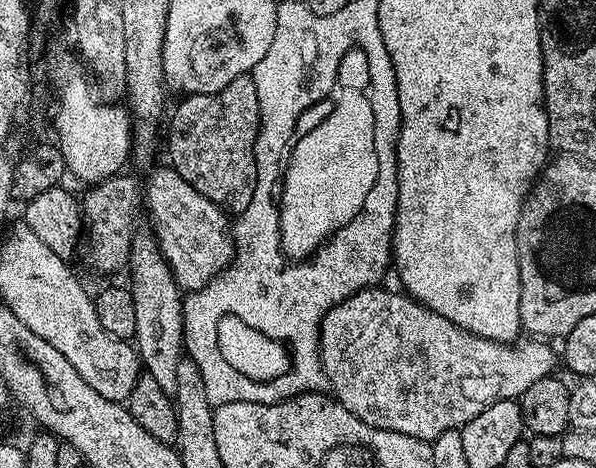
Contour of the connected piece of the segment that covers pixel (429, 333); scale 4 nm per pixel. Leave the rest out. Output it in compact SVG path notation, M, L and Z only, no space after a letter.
M370 288L338 302L325 314L321 322L321 363L332 397L347 408L363 424L391 432L403 432L432 440L448 430L460 430L483 408L508 398L517 400L535 380L552 375L559 358L553 355L548 341L518 340L512 344L475 336L459 324L451 324L439 312L427 308L404 292Z

